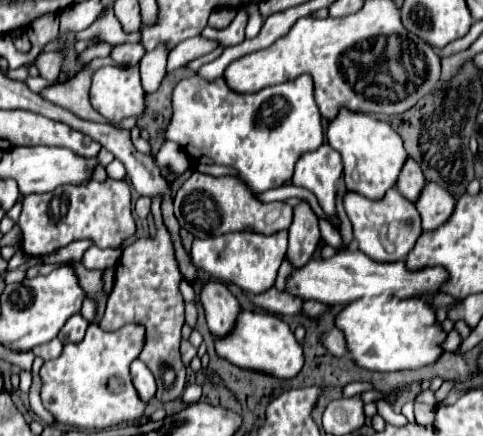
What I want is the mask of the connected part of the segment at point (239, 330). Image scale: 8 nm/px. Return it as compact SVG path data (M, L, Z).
M241 309L233 331L223 337L213 335L213 341L215 341L215 351L221 357L225 357L227 361L243 369L255 369L279 379L291 379L303 367L303 349L297 343L295 335L291 333L289 325L281 321L277 315L253 313L253 311Z

